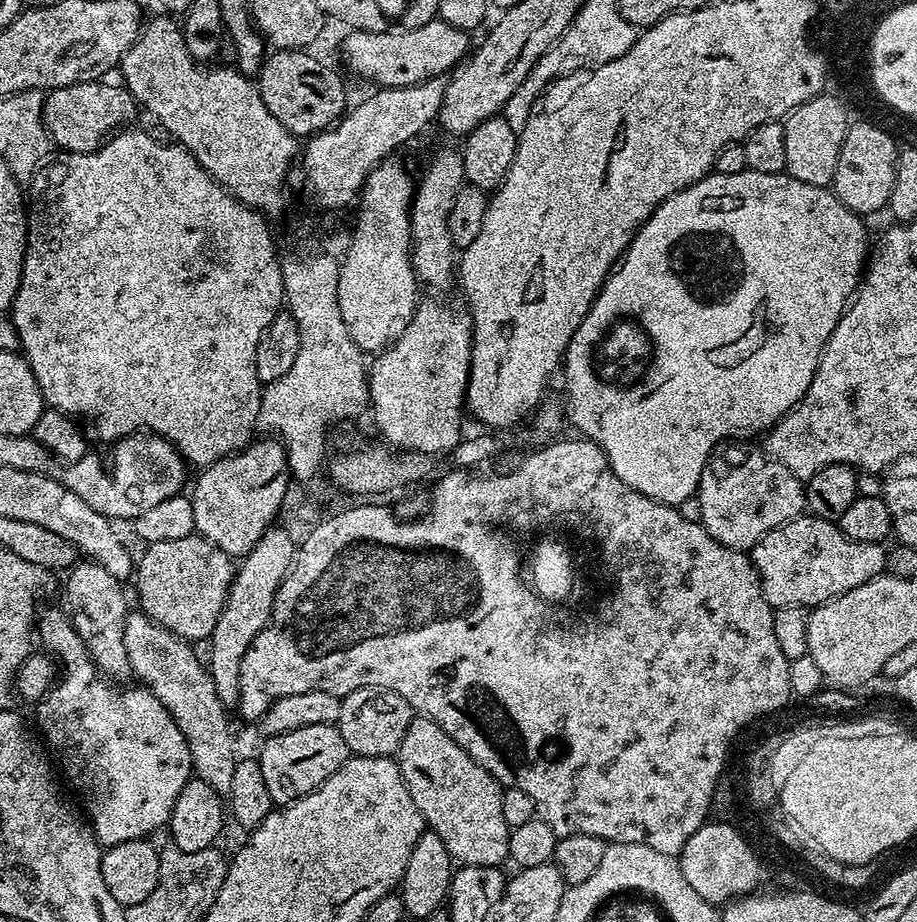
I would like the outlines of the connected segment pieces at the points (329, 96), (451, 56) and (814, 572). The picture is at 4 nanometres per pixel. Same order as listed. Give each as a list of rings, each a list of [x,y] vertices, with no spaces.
[[[303,49],[273,51],[256,76],[257,88],[270,114],[298,138],[308,138],[331,128],[348,110],[343,80],[312,54]]]
[[[442,19],[431,20],[417,28],[401,28],[401,32],[349,31],[344,40],[344,60],[349,70],[357,72],[364,80],[373,80],[374,85],[381,89],[410,87],[435,75],[451,73],[469,55],[469,33],[450,26]]]
[[[801,514],[795,516],[790,522],[770,530],[750,550],[750,559],[760,575],[762,594],[766,602],[773,609],[778,608],[804,608],[825,604],[836,596],[846,594],[866,582],[870,582],[875,576],[885,571],[884,558],[886,548],[884,544],[871,544],[870,542],[858,542],[846,538],[842,534],[839,523],[823,520],[820,516]]]

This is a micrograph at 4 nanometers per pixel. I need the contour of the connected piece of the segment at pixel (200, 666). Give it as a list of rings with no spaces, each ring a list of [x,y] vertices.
[[[139,610],[129,611],[126,618],[125,645],[132,676],[140,679],[137,681],[149,688],[162,706],[166,706],[178,730],[182,730],[182,738],[186,738],[190,748],[195,779],[206,782],[206,786],[216,792],[227,794],[234,779],[238,753],[232,745],[232,732],[228,729],[229,713],[218,698],[218,690],[214,690],[212,675],[208,673],[205,661],[196,657],[192,649],[195,647],[189,641],[181,640]]]

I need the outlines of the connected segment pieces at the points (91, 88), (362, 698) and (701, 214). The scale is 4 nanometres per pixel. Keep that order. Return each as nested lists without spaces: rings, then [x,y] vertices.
[[[91,80],[65,88],[53,88],[45,95],[42,119],[57,149],[69,152],[94,152],[109,136],[121,131],[136,116],[138,105],[127,88]]]
[[[363,688],[354,690],[340,702],[340,718],[338,727],[342,738],[346,742],[349,753],[357,756],[390,756],[395,757],[402,746],[402,738],[406,738],[406,730],[414,718],[412,708],[398,694],[381,688]]]
[[[713,171],[711,174],[703,176],[697,184],[692,184],[686,190],[666,198],[666,202],[659,204],[654,210],[652,217],[636,232],[636,237],[632,240],[631,246],[624,253],[620,263],[616,265],[611,275],[608,276],[607,282],[601,286],[600,293],[594,298],[586,318],[582,318],[578,330],[574,330],[574,338],[570,338],[568,348],[564,352],[562,373],[564,372],[564,392],[568,395],[568,412],[566,408],[566,416],[570,424],[573,424],[580,431],[577,433],[583,439],[592,440],[593,443],[603,450],[610,462],[610,466],[614,470],[614,474],[618,474],[618,478],[622,478],[622,482],[626,482],[626,486],[638,490],[638,494],[646,494],[646,498],[651,500],[657,500],[663,504],[671,504],[673,506],[684,506],[684,503],[691,496],[693,499],[697,495],[704,463],[707,462],[708,457],[712,455],[717,446],[723,445],[725,442],[744,442],[747,441],[744,440],[747,436],[758,435],[757,437],[759,437],[761,434],[767,433],[768,429],[772,428],[776,421],[782,419],[787,412],[791,412],[794,405],[806,394],[806,390],[810,386],[812,376],[816,373],[816,367],[820,361],[820,351],[824,349],[824,344],[830,338],[834,326],[838,326],[840,315],[844,313],[856,289],[862,283],[866,261],[870,255],[870,243],[868,244],[868,232],[864,229],[864,224],[860,220],[863,220],[861,213],[847,208],[836,197],[835,192],[828,188],[810,186],[806,182],[798,182],[794,177],[784,172],[779,172],[778,174],[758,174],[757,172],[747,171],[742,174],[718,174]]]

